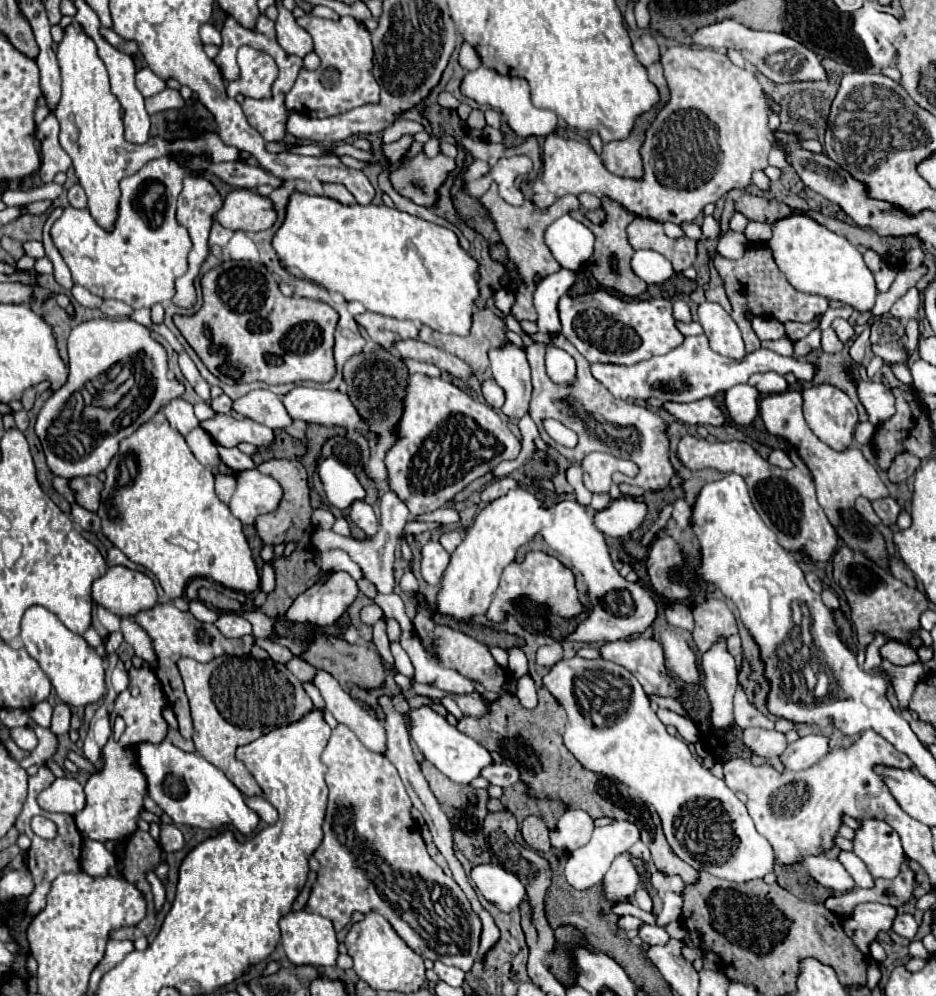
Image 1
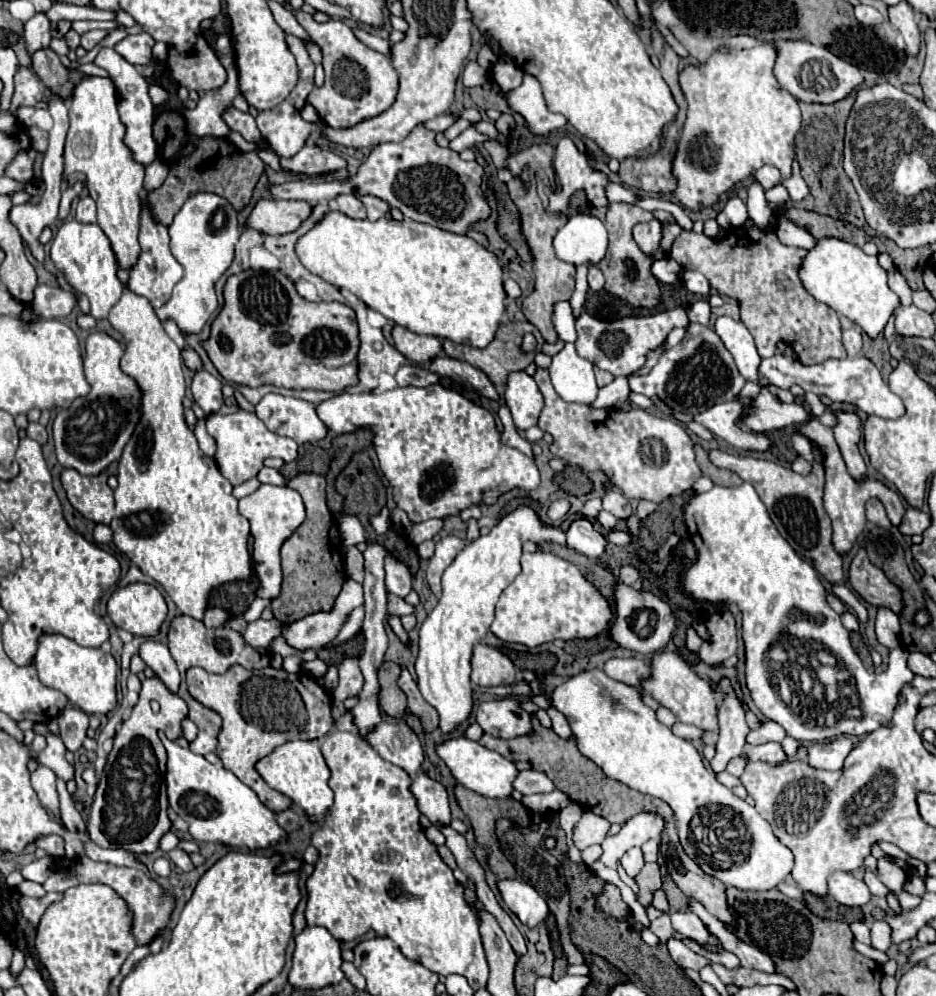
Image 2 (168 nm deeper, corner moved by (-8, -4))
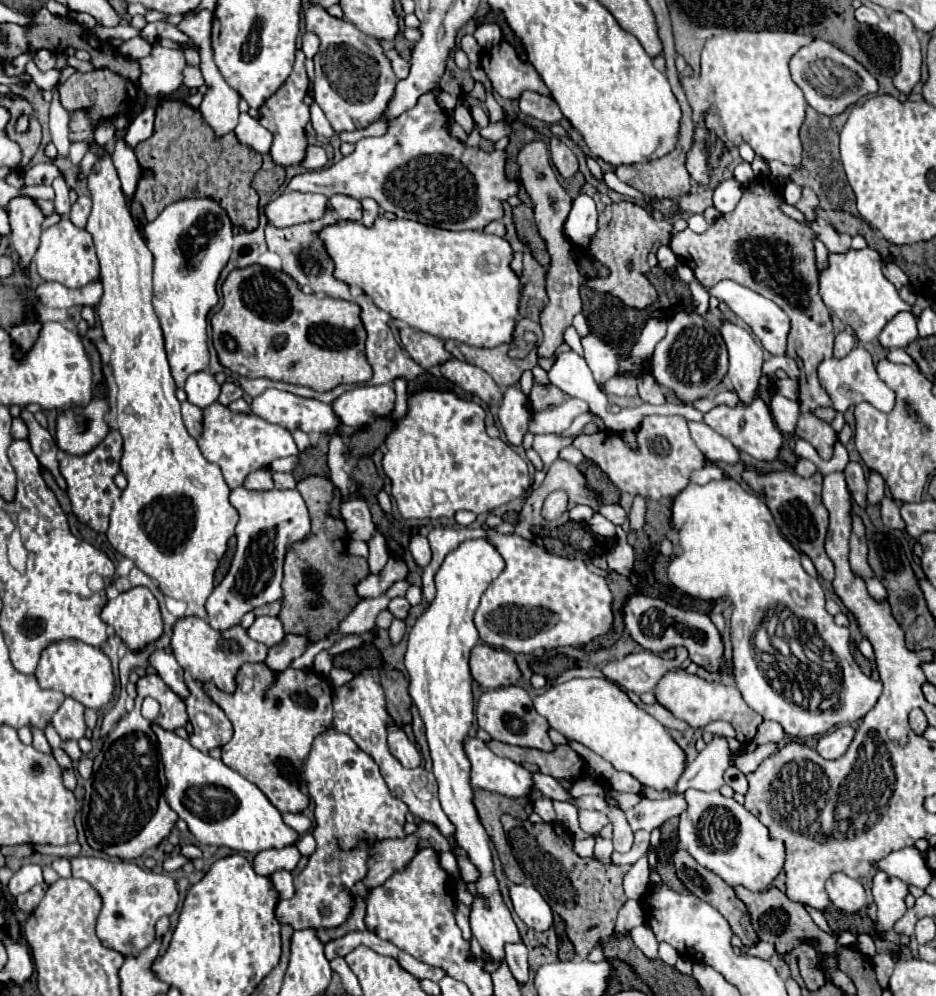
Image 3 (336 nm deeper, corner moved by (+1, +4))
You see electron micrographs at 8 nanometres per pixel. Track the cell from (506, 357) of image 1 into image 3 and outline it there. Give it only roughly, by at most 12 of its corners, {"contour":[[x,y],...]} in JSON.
{"contour":[[518,384],[502,396],[498,420],[512,446],[522,444],[532,412]]}

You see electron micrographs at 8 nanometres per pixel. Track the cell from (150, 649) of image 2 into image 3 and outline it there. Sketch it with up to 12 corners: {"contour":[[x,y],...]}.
{"contour":[[154,650],[148,664],[166,686],[186,698],[182,668],[166,650]]}

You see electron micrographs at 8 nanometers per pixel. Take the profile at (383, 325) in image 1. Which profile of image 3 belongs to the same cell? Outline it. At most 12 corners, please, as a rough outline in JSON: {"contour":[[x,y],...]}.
{"contour":[[404,326],[400,340],[426,370],[450,358],[444,342]]}

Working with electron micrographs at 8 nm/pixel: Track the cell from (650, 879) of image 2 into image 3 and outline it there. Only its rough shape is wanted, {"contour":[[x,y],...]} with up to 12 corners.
{"contour":[[556,822],[508,842],[586,958],[614,932],[630,866],[580,858]]}

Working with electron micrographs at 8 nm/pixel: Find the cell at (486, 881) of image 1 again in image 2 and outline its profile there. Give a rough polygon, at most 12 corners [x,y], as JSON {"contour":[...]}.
{"contour":[[499,880],[507,908],[535,928],[547,902],[523,880]]}

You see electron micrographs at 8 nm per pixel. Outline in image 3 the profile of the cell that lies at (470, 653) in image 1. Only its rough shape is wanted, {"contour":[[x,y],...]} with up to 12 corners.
{"contour":[[478,644],[470,674],[482,688],[510,686],[520,678],[514,656]]}

